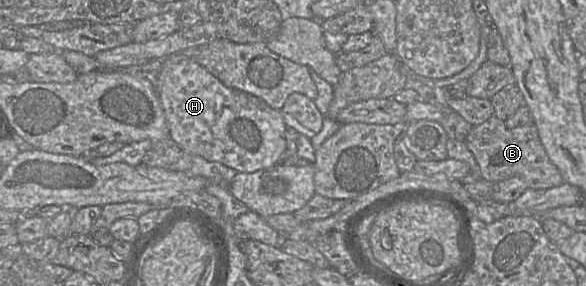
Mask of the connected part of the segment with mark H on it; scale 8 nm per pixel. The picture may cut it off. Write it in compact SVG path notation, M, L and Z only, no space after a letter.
M186 57L179 62L165 59L156 77L156 90L169 125L170 138L184 152L245 173L267 169L278 163L286 150L287 130L280 110L270 107L264 100L250 93L225 86L194 58Z

